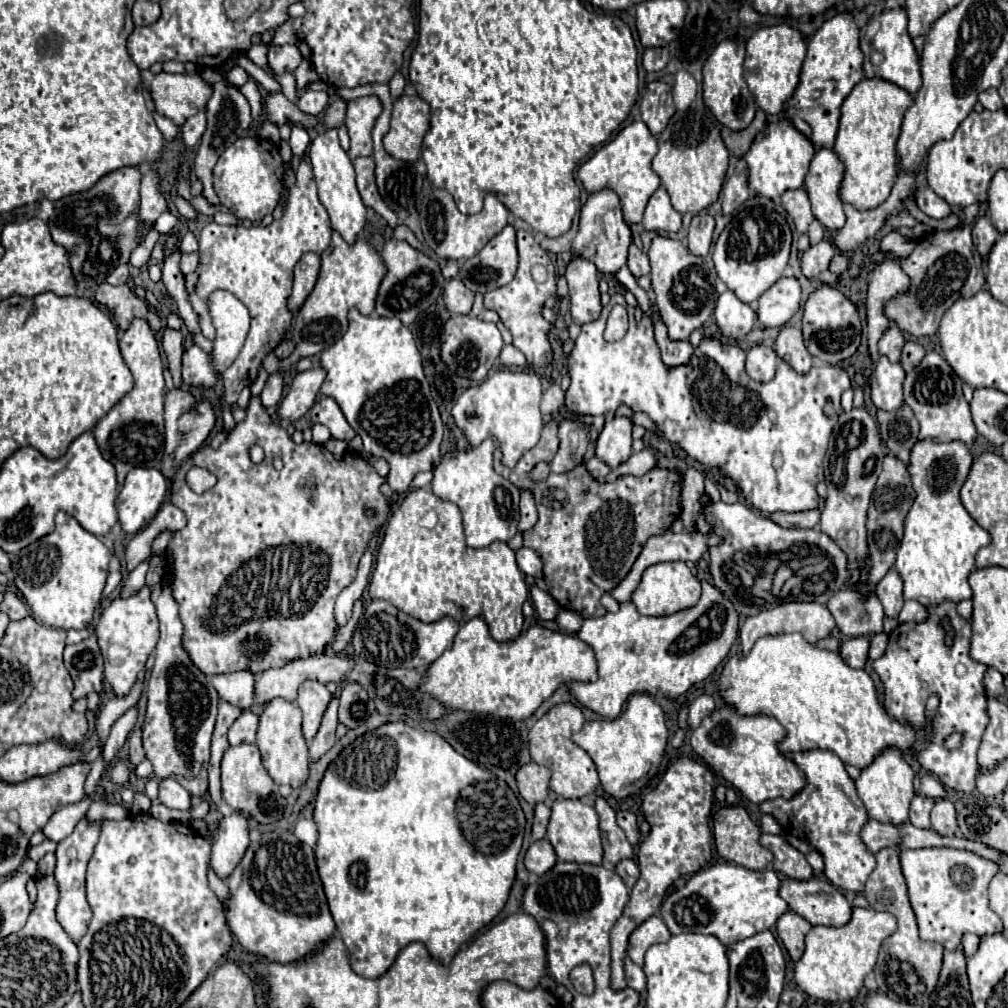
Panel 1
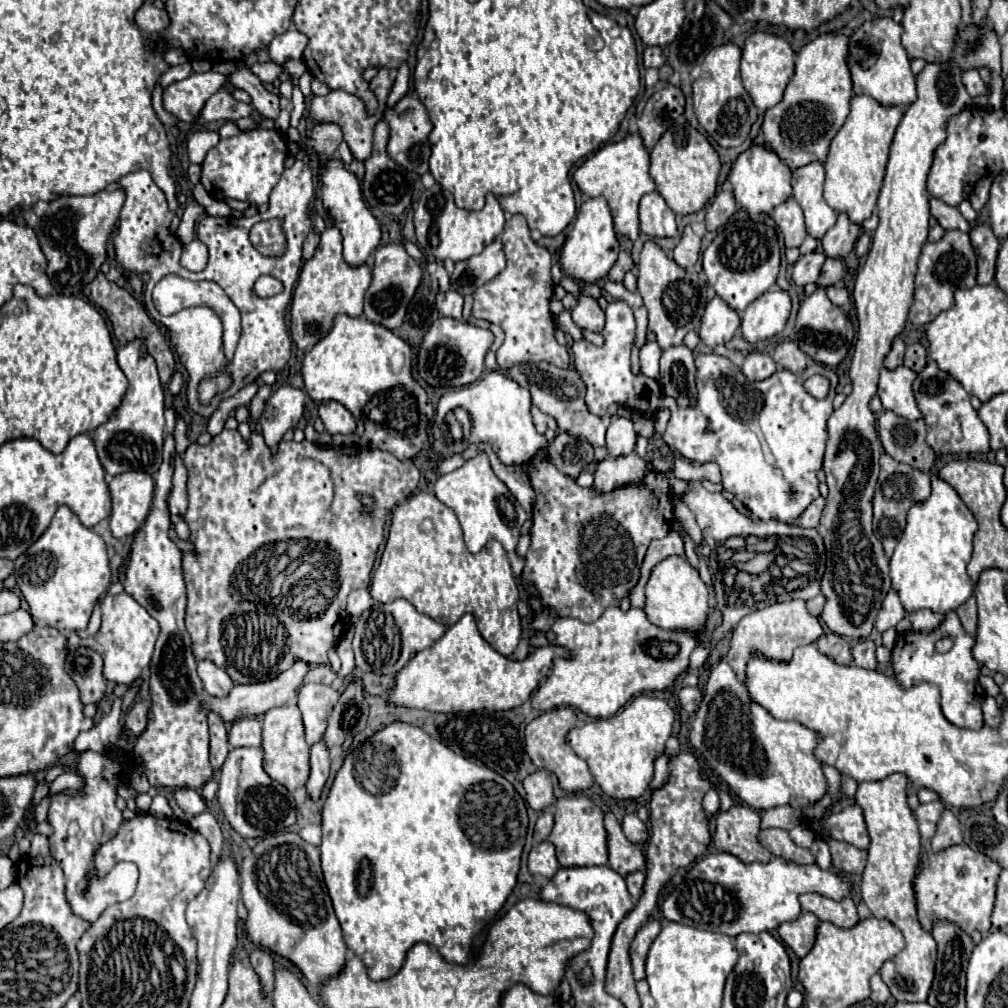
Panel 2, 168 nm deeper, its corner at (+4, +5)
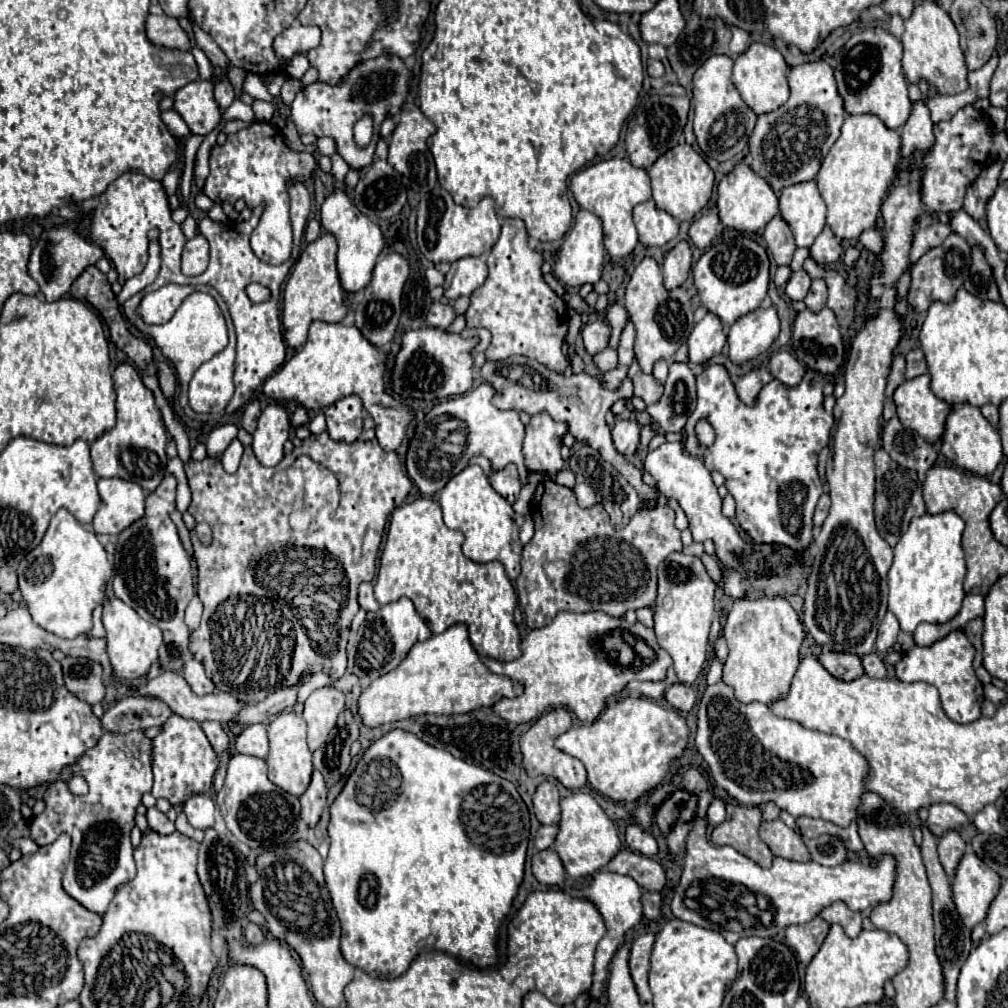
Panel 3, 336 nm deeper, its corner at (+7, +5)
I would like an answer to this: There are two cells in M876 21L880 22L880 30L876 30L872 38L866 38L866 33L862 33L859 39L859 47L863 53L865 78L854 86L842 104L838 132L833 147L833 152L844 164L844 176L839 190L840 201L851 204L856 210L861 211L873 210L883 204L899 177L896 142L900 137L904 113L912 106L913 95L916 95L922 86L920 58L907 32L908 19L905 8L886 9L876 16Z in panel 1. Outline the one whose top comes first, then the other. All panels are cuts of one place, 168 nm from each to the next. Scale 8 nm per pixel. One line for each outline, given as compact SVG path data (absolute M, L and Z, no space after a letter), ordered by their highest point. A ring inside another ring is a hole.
M905 8L886 9L876 16L876 21L880 22L880 30L876 30L876 34L872 38L866 38L866 33L862 33L861 39L859 39L865 77L887 80L902 90L906 90L908 94L916 95L922 86L921 65L919 55L912 44L913 40L910 39L907 32L908 19Z
M881 78L858 82L841 107L841 116L833 152L844 164L840 183L840 201L856 210L873 210L887 200L899 177L896 142L900 137L906 109L914 103L913 95Z

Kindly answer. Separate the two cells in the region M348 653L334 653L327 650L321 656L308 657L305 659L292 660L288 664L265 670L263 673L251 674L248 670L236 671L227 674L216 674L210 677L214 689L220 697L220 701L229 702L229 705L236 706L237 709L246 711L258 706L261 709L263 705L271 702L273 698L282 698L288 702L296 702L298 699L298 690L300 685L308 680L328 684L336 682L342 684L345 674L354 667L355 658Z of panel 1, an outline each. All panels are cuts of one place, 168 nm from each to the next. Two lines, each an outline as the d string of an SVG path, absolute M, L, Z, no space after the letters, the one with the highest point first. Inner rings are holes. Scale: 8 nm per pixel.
M327 650L326 653L321 656L308 657L305 659L292 660L288 664L265 670L263 673L255 674L254 681L254 706L258 706L261 709L263 705L271 702L273 698L282 698L288 702L296 702L298 699L298 690L300 685L308 680L320 682L321 684L328 684L330 682L336 682L342 684L345 674L354 667L355 658L348 653L334 653Z
M248 670L227 674L216 674L210 677L220 701L246 711L254 708L255 675Z

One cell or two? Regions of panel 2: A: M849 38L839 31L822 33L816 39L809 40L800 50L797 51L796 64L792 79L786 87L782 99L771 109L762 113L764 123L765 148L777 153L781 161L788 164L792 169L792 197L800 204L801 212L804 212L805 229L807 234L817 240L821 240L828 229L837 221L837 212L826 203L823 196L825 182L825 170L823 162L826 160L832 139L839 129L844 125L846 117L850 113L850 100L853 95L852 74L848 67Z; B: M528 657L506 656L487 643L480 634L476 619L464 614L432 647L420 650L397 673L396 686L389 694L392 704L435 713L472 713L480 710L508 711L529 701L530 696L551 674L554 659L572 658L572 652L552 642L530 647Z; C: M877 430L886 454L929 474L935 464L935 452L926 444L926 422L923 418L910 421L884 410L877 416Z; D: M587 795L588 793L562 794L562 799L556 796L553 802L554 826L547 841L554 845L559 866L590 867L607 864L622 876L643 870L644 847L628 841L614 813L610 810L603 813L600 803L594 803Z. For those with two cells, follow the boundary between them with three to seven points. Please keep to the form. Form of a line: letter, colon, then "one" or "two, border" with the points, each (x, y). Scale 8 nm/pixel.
A: two, border (822, 162), (820, 160), (813, 160), (793, 170)
B: one
C: one
D: two, border (603, 813), (602, 821), (606, 833), (607, 863)

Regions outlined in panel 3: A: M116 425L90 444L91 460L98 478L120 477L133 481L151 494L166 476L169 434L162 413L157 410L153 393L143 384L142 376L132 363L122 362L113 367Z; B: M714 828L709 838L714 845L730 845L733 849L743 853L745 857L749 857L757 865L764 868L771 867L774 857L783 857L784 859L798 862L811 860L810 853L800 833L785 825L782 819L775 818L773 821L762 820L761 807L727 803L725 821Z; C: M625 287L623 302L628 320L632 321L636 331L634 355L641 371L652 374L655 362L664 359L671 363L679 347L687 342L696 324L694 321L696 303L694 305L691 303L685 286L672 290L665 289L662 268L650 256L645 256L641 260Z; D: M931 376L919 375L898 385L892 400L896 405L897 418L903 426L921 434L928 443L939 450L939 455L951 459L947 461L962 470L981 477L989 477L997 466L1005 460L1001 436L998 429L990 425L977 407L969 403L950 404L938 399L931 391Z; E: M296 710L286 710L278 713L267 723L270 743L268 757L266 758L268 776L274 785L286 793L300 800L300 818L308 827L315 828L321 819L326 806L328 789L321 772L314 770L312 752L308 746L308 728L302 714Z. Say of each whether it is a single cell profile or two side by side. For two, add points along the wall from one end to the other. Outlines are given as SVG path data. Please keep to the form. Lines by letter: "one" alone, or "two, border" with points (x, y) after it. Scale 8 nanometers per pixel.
A: one
B: two, border (762, 820), (757, 832), (774, 856)
C: one
D: two, border (954, 404), (946, 417), (940, 443), (936, 446)
E: two, border (314, 770), (311, 773), (308, 786), (299, 797)

